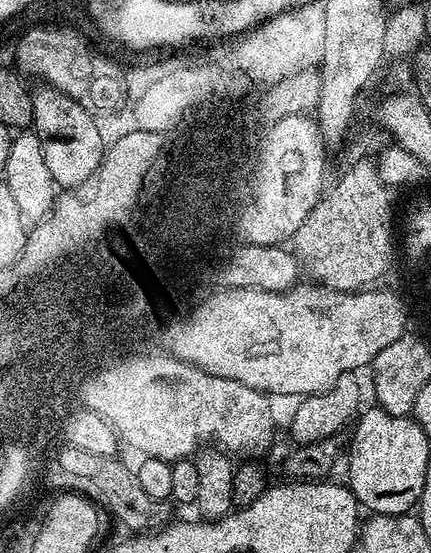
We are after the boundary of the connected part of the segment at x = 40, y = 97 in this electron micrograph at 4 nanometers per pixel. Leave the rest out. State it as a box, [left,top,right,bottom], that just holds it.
[32,85,106,188]

